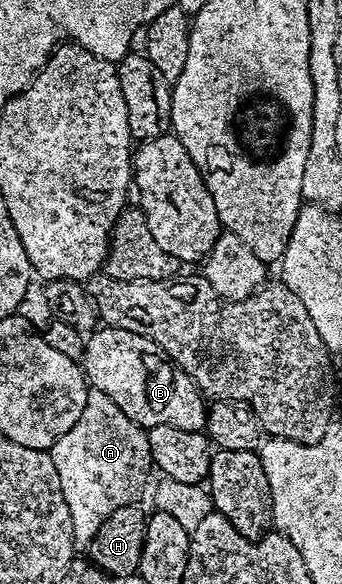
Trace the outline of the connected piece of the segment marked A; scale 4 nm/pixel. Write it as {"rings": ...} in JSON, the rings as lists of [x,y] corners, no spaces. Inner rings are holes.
{"rings":[[[93,387],[88,390],[86,407],[81,417],[68,433],[64,433],[55,442],[49,450],[49,455],[58,470],[63,497],[66,498],[66,505],[70,508],[75,543],[80,549],[92,543],[99,526],[114,509],[125,507],[126,504],[138,499],[137,496],[141,493],[153,464],[147,432],[130,421],[110,397]]]}

